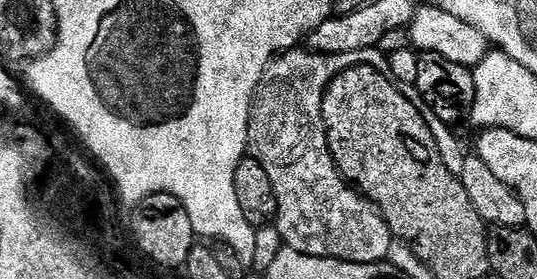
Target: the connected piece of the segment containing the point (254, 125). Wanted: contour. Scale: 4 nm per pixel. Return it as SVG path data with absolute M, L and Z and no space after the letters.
M292 49L276 55L257 85L247 126L250 158L256 159L261 169L269 173L269 181L273 181L273 193L279 206L277 226L284 244L306 255L340 259L342 263L382 263L387 259L393 242L389 225L385 225L375 204L366 195L360 195L336 167L323 124L323 98L328 85L345 69L362 66L376 67L378 71L386 72L387 56L375 49L340 55L323 55L310 49Z

